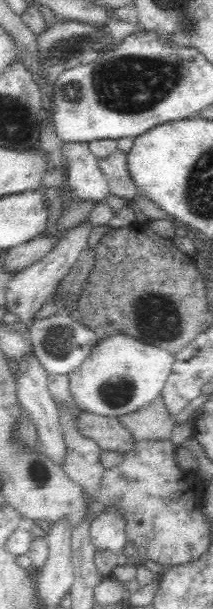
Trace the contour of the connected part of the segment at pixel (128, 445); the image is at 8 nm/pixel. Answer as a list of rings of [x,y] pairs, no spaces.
[[[81,410],[76,427],[81,436],[95,441],[102,451],[126,454],[135,447],[133,435],[117,417],[104,417]]]

